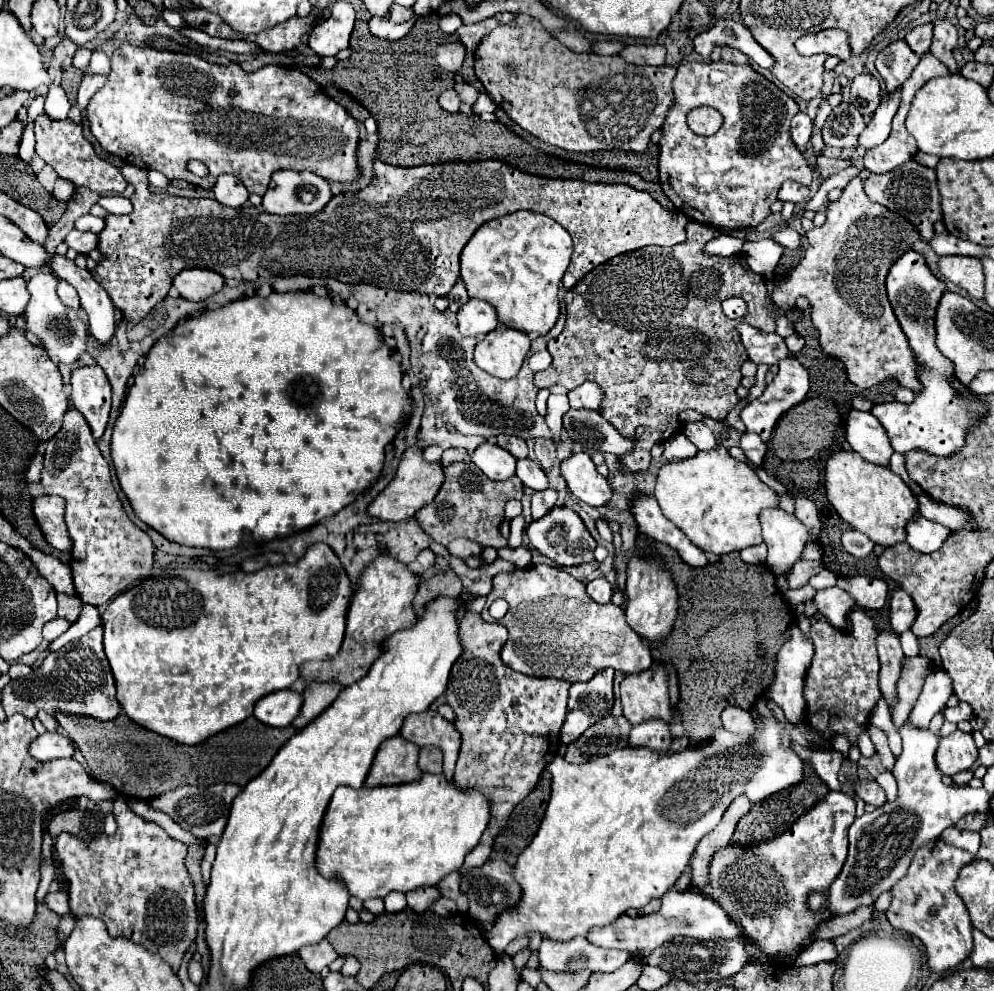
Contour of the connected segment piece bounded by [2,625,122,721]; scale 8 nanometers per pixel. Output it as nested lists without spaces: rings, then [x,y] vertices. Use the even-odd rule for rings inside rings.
[[[94,627],[84,637],[62,649],[50,653],[40,665],[32,667],[30,675],[18,681],[10,681],[2,689],[2,707],[6,715],[20,713],[34,719],[40,709],[50,715],[62,713],[68,717],[94,717],[100,721],[112,721],[122,709],[116,701],[116,685],[102,647],[102,627]]]

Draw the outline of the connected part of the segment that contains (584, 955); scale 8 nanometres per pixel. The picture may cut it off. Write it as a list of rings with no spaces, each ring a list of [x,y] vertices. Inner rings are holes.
[[[542,937],[538,951],[538,961],[542,967],[554,971],[578,971],[580,967],[590,967],[590,971],[612,973],[620,969],[630,959],[630,953],[620,949],[604,949],[586,943],[584,937],[574,937],[568,941],[554,941]]]

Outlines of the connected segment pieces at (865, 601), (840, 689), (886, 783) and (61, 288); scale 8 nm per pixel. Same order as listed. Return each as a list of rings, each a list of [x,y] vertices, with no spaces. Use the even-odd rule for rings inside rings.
[[[840,577],[836,585],[850,593],[852,599],[864,609],[880,609],[886,601],[886,583],[882,579]]]
[[[852,609],[848,615],[848,627],[844,631],[836,629],[828,621],[816,621],[810,635],[816,653],[804,679],[808,721],[826,739],[842,733],[850,739],[850,745],[856,745],[856,737],[866,729],[870,713],[880,699],[880,661],[874,647],[874,621],[864,609]]]
[[[890,771],[878,775],[875,780],[884,789],[888,801],[894,801],[897,798],[897,783]]]
[[[58,281],[58,297],[62,299],[62,303],[64,303],[66,307],[72,307],[74,311],[80,311],[80,297],[78,297],[76,289],[70,287],[70,283]]]

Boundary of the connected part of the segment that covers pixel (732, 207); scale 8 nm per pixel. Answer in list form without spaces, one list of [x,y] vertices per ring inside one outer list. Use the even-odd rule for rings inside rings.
[[[682,63],[672,89],[674,101],[660,129],[658,173],[662,191],[682,215],[722,229],[756,227],[770,215],[770,205],[786,179],[810,185],[812,169],[790,139],[790,121],[798,105],[750,65]],[[702,105],[718,109],[724,117],[724,125],[710,137],[690,133],[686,125],[688,111]]]

